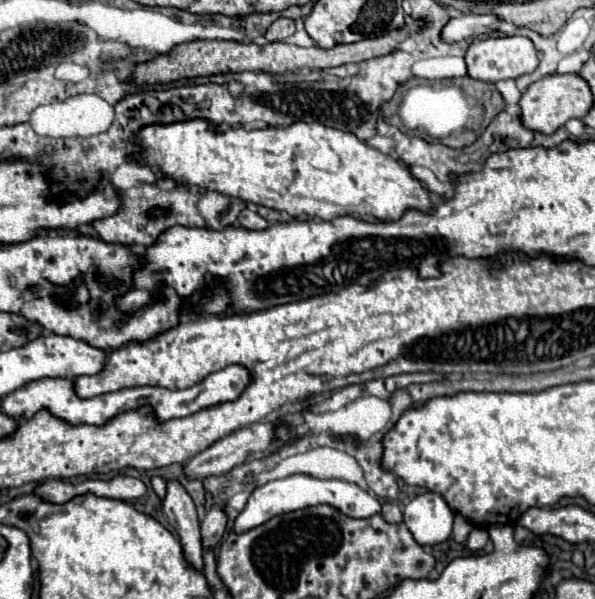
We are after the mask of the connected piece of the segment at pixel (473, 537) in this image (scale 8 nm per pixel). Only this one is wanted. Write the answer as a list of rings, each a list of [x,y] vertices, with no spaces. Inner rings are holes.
[[[472,529],[468,535],[468,541],[466,541],[466,549],[476,553],[476,551],[482,551],[486,543],[488,543],[488,531],[486,529]]]

